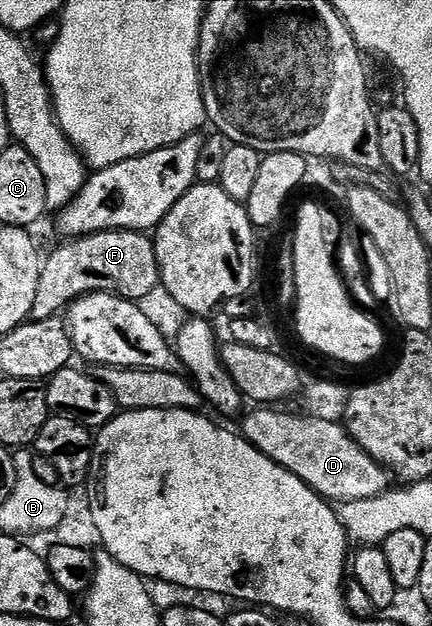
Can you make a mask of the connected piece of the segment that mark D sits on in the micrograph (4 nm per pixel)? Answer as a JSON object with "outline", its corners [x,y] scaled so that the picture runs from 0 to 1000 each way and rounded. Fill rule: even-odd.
{"outline":[[[590,652],[583,661],[572,658],[560,663],[558,692],[613,728],[623,728],[623,735],[678,754],[678,760],[715,773],[715,780],[769,804],[845,799],[900,781],[910,764],[896,746],[863,735],[854,722],[817,703],[792,673],[764,674],[699,665],[662,661],[655,652]]]}

